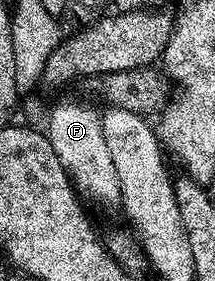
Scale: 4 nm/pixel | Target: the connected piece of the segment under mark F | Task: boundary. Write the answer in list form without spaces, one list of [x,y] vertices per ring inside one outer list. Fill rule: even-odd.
[[[83,102],[62,103],[55,111],[51,110],[45,133],[50,138],[52,149],[56,149],[56,157],[60,157],[60,165],[64,165],[69,173],[71,183],[87,200],[117,204],[122,197],[120,181],[116,177],[116,164],[112,162],[108,141],[104,141],[102,116],[89,107],[89,102]]]

